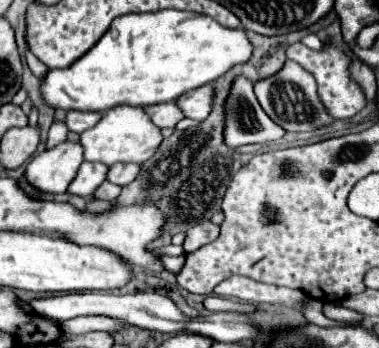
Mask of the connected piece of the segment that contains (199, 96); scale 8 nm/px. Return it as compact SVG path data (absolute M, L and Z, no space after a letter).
M212 84L190 90L190 92L186 92L184 96L178 98L180 110L188 118L194 118L194 120L200 120L200 122L204 118L208 118L208 114L212 112L212 104L214 104L214 86Z

